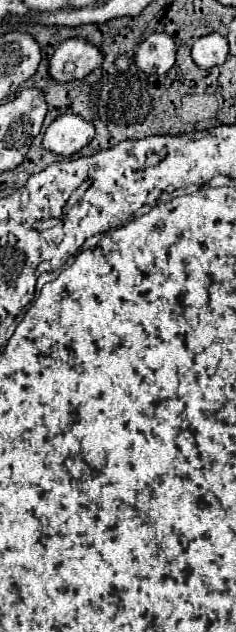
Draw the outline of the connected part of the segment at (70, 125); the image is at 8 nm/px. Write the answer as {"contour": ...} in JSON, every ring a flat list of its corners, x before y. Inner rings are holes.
{"contour":[[59,115,45,131,43,147,51,153,71,157,91,143,95,127,89,121,83,121,79,115]]}

